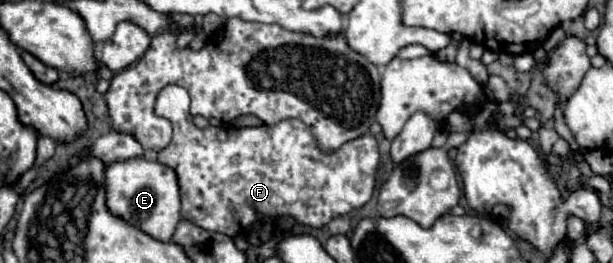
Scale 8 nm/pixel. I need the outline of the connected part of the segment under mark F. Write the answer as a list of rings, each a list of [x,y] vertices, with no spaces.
[[[169,86],[169,88],[163,88],[157,96],[157,102],[155,102],[155,114],[157,116],[163,116],[167,118],[171,124],[173,124],[173,138],[169,142],[169,146],[165,150],[159,152],[157,160],[161,164],[167,164],[169,168],[175,170],[177,178],[179,178],[179,188],[181,188],[181,216],[205,230],[215,230],[215,232],[223,232],[227,236],[239,236],[247,230],[251,230],[253,226],[257,226],[259,222],[268,219],[277,218],[277,216],[293,216],[301,226],[311,226],[311,228],[323,228],[327,226],[335,216],[341,216],[341,214],[347,214],[351,212],[353,208],[357,208],[359,204],[365,204],[369,202],[369,198],[373,196],[373,188],[375,188],[375,174],[377,174],[377,166],[379,166],[379,148],[377,148],[377,140],[373,136],[361,136],[357,140],[351,140],[347,144],[343,144],[337,152],[333,152],[333,156],[329,154],[323,154],[317,144],[315,144],[315,138],[311,134],[311,130],[301,122],[301,120],[283,120],[279,124],[273,124],[273,126],[257,126],[257,128],[215,128],[215,126],[207,126],[203,130],[199,130],[193,120],[191,120],[191,114],[189,114],[189,94],[185,88],[181,86]]]

